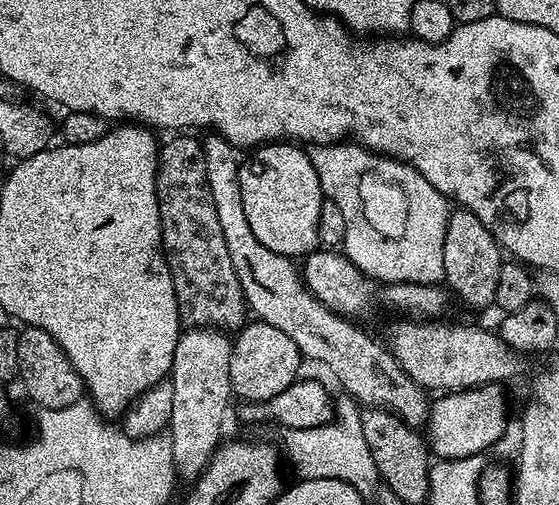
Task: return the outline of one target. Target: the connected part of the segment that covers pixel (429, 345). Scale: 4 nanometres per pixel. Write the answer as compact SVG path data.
M409 319L400 321L392 329L390 348L396 362L424 390L455 391L458 389L477 389L480 385L500 385L511 377L516 377L524 369L525 358L500 338L499 332L479 329L476 325L443 325L440 319Z

